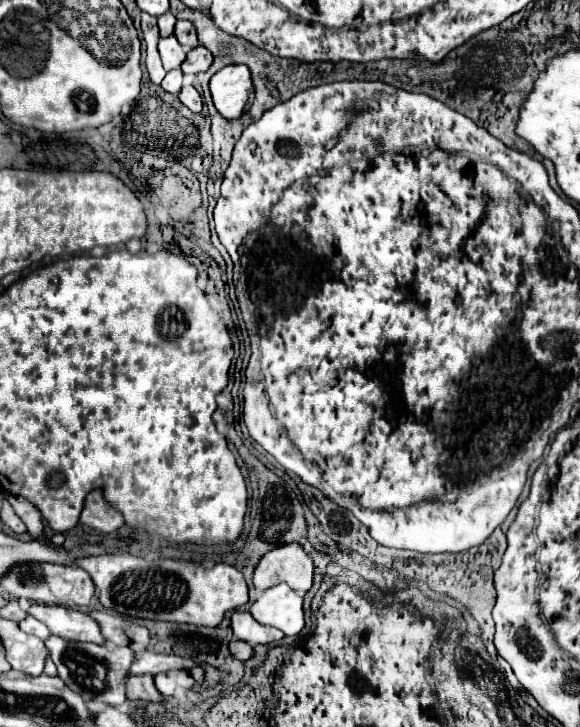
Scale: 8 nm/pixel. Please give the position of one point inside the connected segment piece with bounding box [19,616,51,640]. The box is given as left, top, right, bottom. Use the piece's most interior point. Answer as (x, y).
(30, 626)

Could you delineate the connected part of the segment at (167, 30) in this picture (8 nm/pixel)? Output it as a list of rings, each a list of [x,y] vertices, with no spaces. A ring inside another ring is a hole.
[[[165,12],[163,16],[159,16],[159,30],[161,30],[161,38],[167,38],[173,34],[175,28],[175,16],[171,12]]]

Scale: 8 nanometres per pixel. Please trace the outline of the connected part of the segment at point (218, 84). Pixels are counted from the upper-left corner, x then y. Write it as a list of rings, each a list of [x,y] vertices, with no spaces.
[[[231,64],[215,72],[209,90],[217,112],[227,120],[241,118],[255,100],[251,72],[243,64]]]

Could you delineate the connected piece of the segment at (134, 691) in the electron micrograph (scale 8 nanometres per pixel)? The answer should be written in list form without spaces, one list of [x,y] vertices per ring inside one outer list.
[[[131,676],[127,682],[127,698],[129,700],[161,700],[153,684],[153,676]]]

